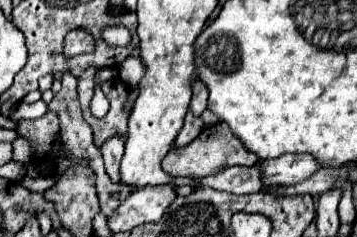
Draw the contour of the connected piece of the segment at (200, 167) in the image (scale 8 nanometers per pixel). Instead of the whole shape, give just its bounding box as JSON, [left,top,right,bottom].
[161,123,255,177]

